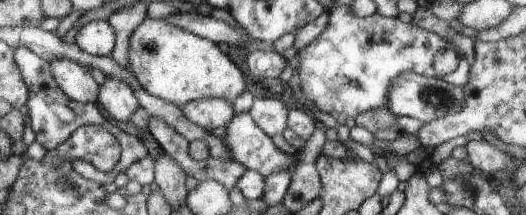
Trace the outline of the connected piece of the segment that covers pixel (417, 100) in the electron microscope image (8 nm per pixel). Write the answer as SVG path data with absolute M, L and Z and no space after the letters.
M403 72L393 80L391 92L389 92L389 104L387 108L397 116L411 116L421 122L429 124L435 119L441 119L448 114L459 112L465 104L463 87L447 84L439 78L431 78L413 72Z

